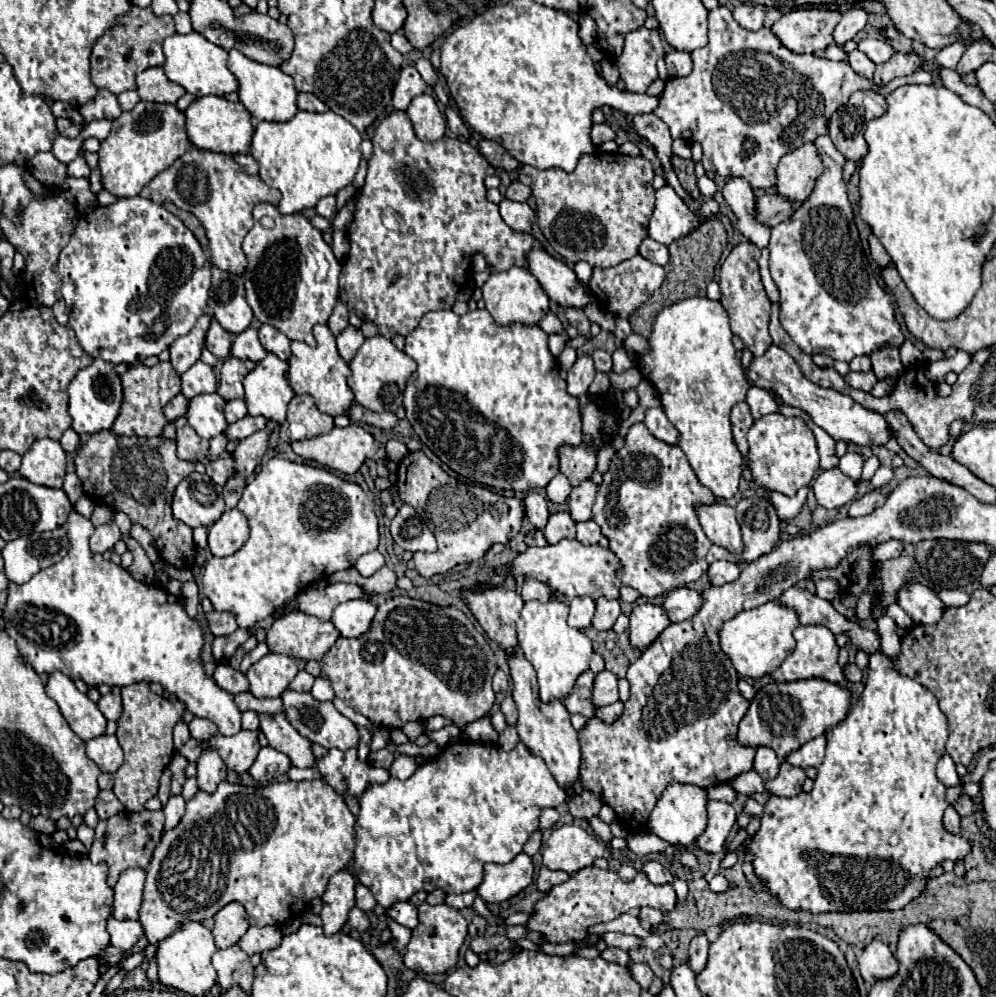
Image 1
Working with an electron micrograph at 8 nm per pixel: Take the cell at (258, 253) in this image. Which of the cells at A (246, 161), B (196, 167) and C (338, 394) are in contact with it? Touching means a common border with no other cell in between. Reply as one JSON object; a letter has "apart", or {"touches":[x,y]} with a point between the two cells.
{"A":"apart","B":{"touches":[249,230]},"C":{"touches":[313,336]}}

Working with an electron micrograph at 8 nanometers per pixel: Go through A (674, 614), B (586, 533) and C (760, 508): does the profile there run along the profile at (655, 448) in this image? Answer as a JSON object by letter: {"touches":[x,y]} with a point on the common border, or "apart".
{"A":{"touches":[674,589]},"B":{"touches":[597,525]},"C":{"touches":[706,555]}}

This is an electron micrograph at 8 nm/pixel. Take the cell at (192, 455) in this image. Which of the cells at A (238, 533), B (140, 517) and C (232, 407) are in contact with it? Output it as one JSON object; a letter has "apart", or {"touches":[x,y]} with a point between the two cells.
{"A":"apart","B":{"touches":[180,457]},"C":"apart"}

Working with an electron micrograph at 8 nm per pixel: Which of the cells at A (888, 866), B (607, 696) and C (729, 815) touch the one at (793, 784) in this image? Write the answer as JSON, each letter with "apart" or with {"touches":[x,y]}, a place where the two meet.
{"A":{"touches":[786,797]},"B":"apart","C":"apart"}

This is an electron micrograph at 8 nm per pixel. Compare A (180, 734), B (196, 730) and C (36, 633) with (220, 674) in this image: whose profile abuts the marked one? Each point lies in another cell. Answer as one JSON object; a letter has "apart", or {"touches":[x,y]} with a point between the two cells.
{"A":"apart","B":"apart","C":{"touches":[220,687]}}

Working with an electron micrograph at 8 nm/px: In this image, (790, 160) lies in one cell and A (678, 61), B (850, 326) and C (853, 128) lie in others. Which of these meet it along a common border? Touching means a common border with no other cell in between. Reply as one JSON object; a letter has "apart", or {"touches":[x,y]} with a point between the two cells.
{"A":"apart","B":{"touches":[818,177]},"C":"apart"}

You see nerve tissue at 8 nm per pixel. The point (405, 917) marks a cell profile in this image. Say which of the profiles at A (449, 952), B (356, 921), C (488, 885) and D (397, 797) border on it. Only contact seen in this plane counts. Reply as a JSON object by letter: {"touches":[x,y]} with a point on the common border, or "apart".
{"A":{"touches":[418,918]},"B":"apart","C":"apart","D":{"touches":[396,903]}}

